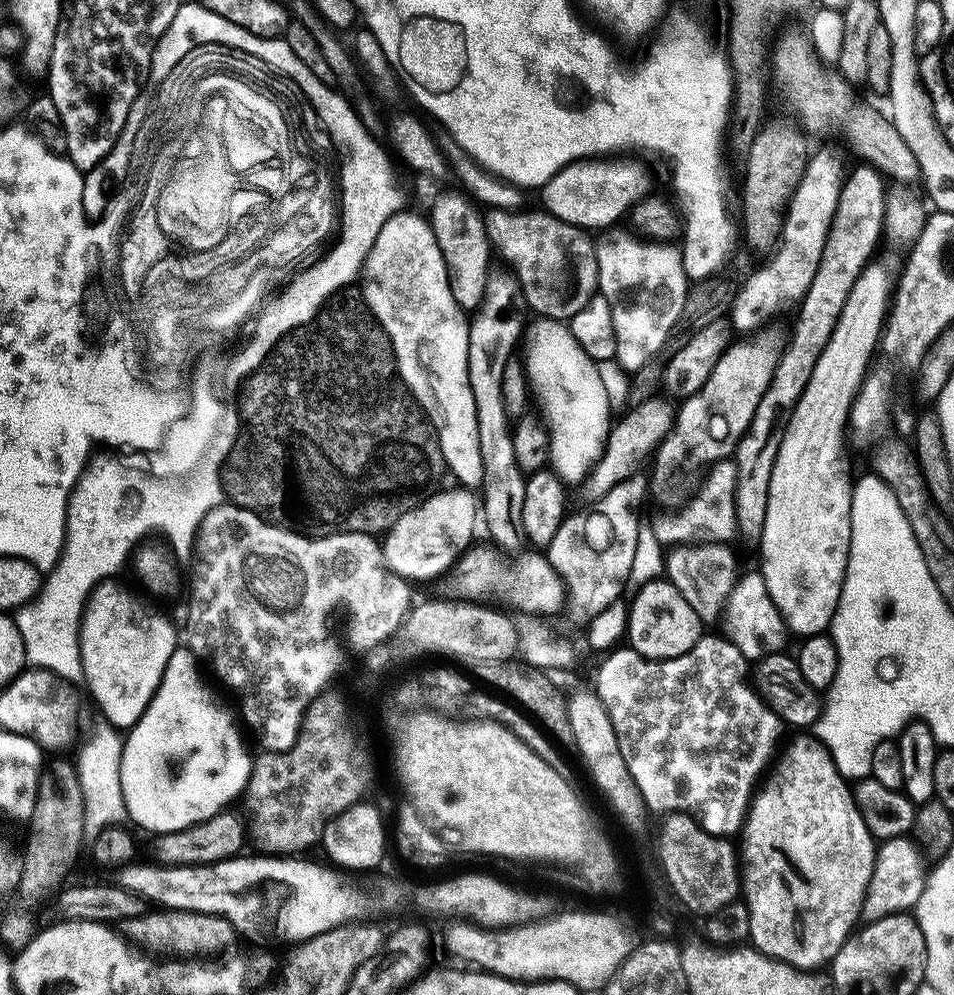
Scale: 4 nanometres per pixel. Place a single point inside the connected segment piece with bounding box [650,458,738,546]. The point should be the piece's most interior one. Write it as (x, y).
(709, 517)

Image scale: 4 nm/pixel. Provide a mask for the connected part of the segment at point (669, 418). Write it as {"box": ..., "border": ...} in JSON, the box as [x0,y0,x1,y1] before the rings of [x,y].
{"box":[578,398,674,502],"border":[[[651,398],[642,402],[640,406],[627,409],[624,414],[625,416],[617,424],[615,421],[609,427],[608,439],[604,441],[604,448],[599,454],[599,459],[588,468],[586,475],[578,484],[578,490],[584,502],[600,500],[607,492],[614,490],[618,482],[627,480],[637,471],[636,466],[640,458],[647,454],[648,447],[650,452],[653,445],[663,440],[672,428],[674,408],[658,398]]]}

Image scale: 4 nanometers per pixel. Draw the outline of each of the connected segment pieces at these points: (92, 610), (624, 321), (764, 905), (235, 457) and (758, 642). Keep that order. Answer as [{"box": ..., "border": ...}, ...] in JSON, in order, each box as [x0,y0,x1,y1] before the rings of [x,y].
[{"box":[80,579,178,730],"border":[[[119,579],[104,580],[92,592],[92,596],[88,599],[88,606],[84,610],[84,621],[80,624],[80,657],[82,658],[82,666],[84,667],[83,683],[88,684],[88,692],[96,699],[96,704],[100,707],[100,712],[105,721],[111,727],[117,730],[127,730],[133,728],[138,722],[138,718],[142,718],[142,714],[146,710],[146,706],[152,700],[152,695],[158,690],[158,682],[162,682],[162,674],[166,670],[166,662],[170,662],[170,654],[174,654],[174,650],[178,647],[178,628],[171,624],[158,609],[152,604],[147,604],[142,597],[136,592],[131,592],[124,584],[119,584]]]},{"box":[595,231,690,374],"border":[[[613,231],[595,241],[598,262],[599,295],[612,304],[615,361],[624,372],[636,374],[664,352],[667,336],[680,323],[680,315],[690,291],[690,281],[684,273],[679,251],[666,242],[645,242],[635,235]]]},{"box":[742,734,878,970],"border":[[[800,734],[797,736],[800,737],[789,746],[788,753],[784,756],[784,761],[780,765],[778,765],[779,763],[775,765],[775,768],[777,767],[776,773],[772,777],[769,775],[763,781],[762,787],[755,793],[749,807],[748,819],[745,820],[742,829],[742,837],[744,836],[744,848],[742,844],[742,900],[750,910],[751,947],[755,948],[757,952],[766,954],[775,960],[786,962],[795,968],[820,970],[825,966],[831,965],[832,960],[838,954],[838,950],[842,950],[848,937],[857,931],[858,925],[861,923],[864,899],[868,894],[870,878],[874,874],[874,866],[876,865],[878,841],[875,836],[870,834],[866,822],[862,822],[862,814],[856,805],[853,789],[839,770],[836,769],[830,754],[824,749],[823,744],[812,734]]]},{"box":[222,290,446,536],"border":[[[341,290],[334,293],[320,309],[320,320],[313,318],[310,322],[312,328],[305,328],[303,325],[303,332],[296,332],[296,336],[288,333],[282,337],[272,352],[263,359],[258,367],[261,368],[257,372],[253,371],[248,379],[243,381],[238,407],[246,430],[241,431],[232,443],[232,449],[228,452],[228,459],[222,469],[224,495],[231,503],[237,508],[245,508],[258,514],[267,524],[287,528],[289,532],[299,532],[301,536],[335,536],[337,532],[387,533],[392,524],[402,518],[402,514],[417,508],[423,500],[427,500],[437,491],[439,484],[436,483],[446,476],[440,439],[436,436],[428,417],[424,415],[423,408],[417,404],[408,387],[400,379],[400,373],[396,371],[396,355],[386,330],[377,322],[363,295],[359,291],[352,291]]]},{"box":[722,570,790,662],"border":[[[752,570],[739,577],[730,592],[727,606],[722,617],[723,631],[734,646],[750,662],[765,660],[770,654],[784,652],[787,649],[790,633],[788,623],[782,618],[778,606],[774,606],[774,598],[770,598],[770,590],[766,590],[764,576],[758,570]]]}]

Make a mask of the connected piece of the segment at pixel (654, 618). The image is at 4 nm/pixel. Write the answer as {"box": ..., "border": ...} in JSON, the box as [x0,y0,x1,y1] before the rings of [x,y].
{"box":[626,579,702,660],"border":[[[668,579],[647,580],[635,591],[636,597],[628,604],[628,630],[626,633],[627,643],[634,651],[642,654],[648,660],[669,660],[686,654],[699,642],[702,635],[702,622],[698,618],[698,614],[694,614],[690,602],[686,602],[686,598],[682,598],[682,594],[678,594],[678,590]]]}

